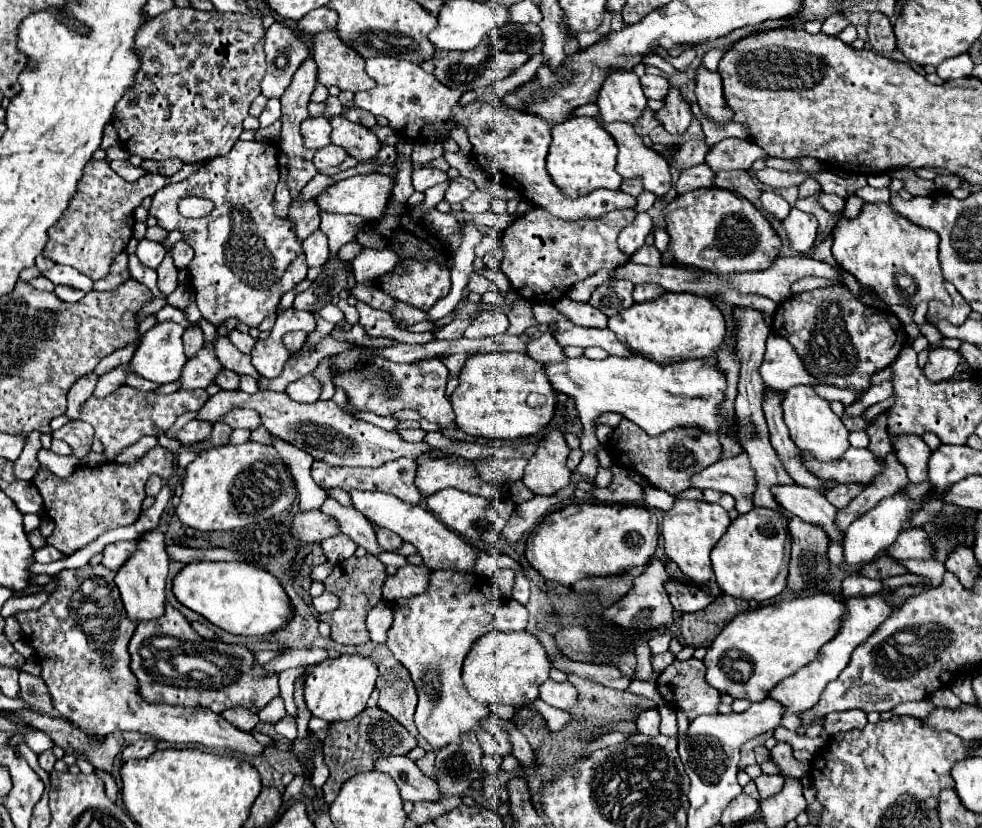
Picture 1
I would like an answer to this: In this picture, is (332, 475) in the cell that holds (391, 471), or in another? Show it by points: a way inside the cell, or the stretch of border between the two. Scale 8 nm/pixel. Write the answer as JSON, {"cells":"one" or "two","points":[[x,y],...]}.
{"cells":"one","points":[[369,473]]}

